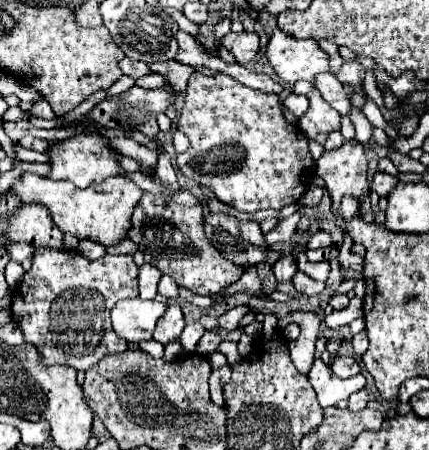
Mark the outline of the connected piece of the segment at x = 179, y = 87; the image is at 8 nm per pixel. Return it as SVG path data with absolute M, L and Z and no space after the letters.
M165 61L165 63L153 63L149 65L149 69L153 73L161 73L169 79L171 87L175 87L177 93L183 93L185 87L187 87L187 81L191 77L191 73L195 71L195 67L189 67L189 65L183 65L183 63L177 63L177 61Z

